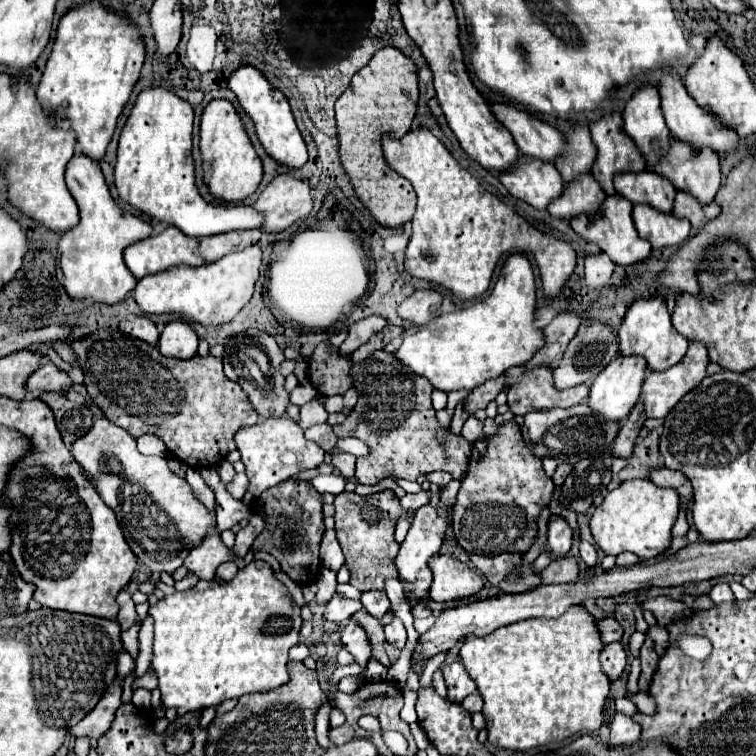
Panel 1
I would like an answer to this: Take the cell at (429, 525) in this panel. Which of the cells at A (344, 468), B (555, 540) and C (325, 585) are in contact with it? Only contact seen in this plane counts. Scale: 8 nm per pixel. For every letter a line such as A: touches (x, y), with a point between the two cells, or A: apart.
A: apart
B: apart
C: apart

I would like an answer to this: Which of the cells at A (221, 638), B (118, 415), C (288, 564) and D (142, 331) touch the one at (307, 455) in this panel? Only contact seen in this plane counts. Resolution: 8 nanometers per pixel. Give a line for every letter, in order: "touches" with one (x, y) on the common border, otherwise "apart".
A: apart
B: touches (241, 429)
C: touches (272, 486)
D: apart

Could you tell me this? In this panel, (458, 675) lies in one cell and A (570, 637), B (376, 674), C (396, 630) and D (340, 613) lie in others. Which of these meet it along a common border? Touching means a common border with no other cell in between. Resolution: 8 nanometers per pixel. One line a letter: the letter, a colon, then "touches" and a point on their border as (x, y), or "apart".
A: touches (468, 674)
B: apart
C: apart
D: apart

